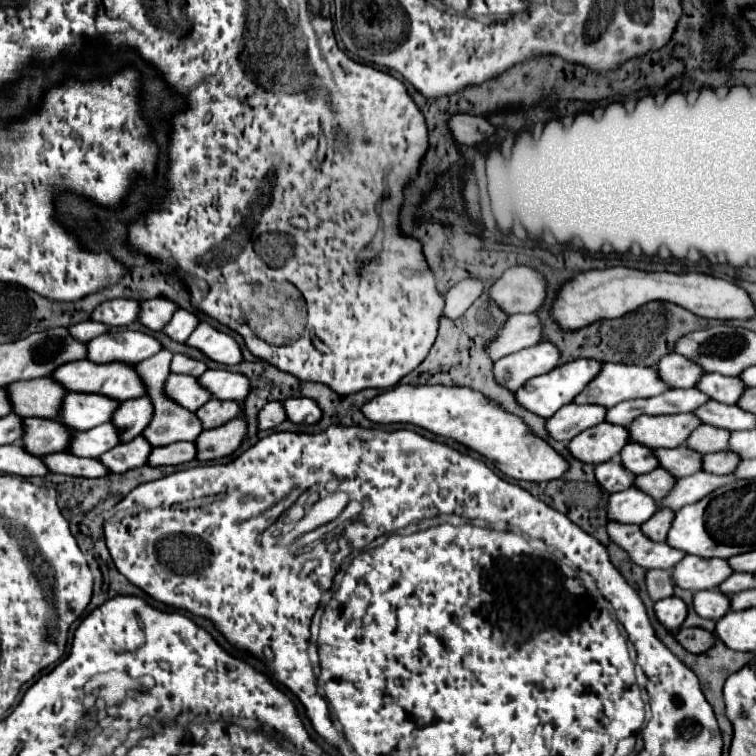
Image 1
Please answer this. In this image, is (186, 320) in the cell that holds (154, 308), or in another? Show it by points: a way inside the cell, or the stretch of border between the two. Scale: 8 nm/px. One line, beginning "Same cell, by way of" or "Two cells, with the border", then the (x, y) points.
Two cells, with the border (162, 331), (163, 327), (165, 327), (165, 325), (170, 321), (170, 318), (173, 316), (173, 313), (176, 313), (178, 309)

